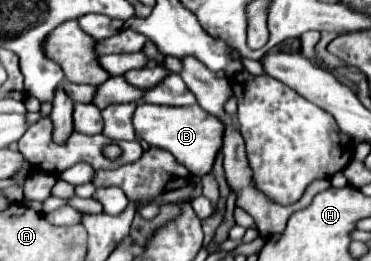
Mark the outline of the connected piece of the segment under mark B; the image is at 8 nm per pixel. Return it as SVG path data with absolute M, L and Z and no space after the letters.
M141 103L135 109L135 137L149 147L161 147L163 151L169 151L177 163L187 167L191 175L203 177L211 171L215 155L223 145L223 125L215 117L203 113L199 105L155 107Z

